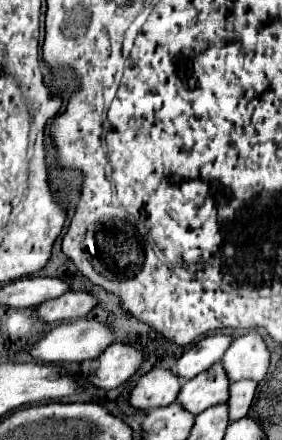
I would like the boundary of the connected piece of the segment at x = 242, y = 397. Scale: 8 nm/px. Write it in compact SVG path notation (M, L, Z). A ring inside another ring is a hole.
M253 380L231 382L231 392L229 392L229 400L227 400L231 422L243 418L249 412L249 406L255 396L255 388L257 388L257 382L253 382Z

